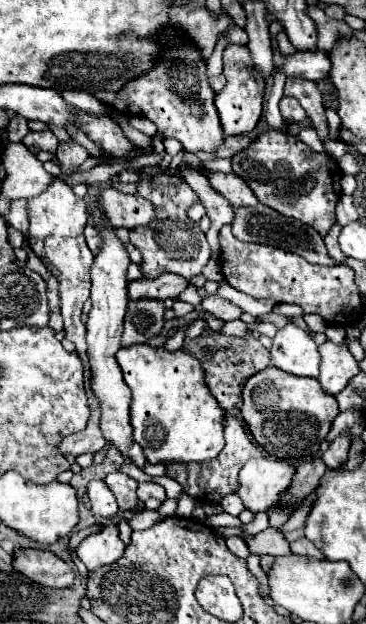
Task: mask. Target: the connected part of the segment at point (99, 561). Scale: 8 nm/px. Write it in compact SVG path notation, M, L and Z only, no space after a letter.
M107 524L99 534L85 538L77 546L77 554L87 566L87 570L95 570L105 564L117 562L125 552L125 544L119 538L117 524Z

